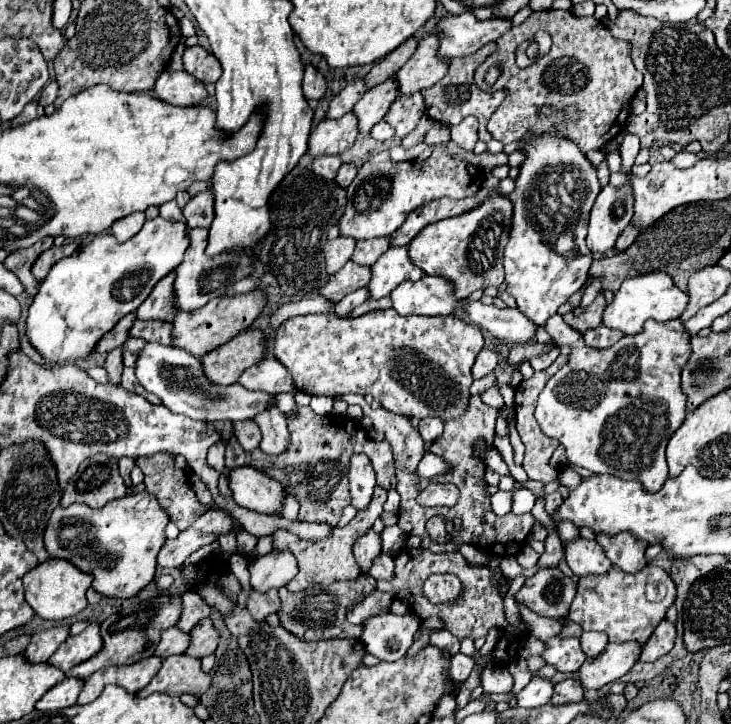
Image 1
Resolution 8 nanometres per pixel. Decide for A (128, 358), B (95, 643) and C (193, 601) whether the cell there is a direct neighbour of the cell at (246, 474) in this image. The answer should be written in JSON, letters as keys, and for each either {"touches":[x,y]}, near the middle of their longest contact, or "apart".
{"A":"apart","B":"apart","C":"apart"}

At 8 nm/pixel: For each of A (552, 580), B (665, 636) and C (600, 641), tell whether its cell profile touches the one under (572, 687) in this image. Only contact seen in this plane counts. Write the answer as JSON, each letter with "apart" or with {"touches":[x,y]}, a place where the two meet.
{"A":"apart","B":"apart","C":"apart"}

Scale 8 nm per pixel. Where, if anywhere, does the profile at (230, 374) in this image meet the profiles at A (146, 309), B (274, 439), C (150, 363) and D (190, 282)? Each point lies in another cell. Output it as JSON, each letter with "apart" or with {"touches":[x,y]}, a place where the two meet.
{"A":"apart","B":"apart","C":{"touches":[211,381]},"D":"apart"}

